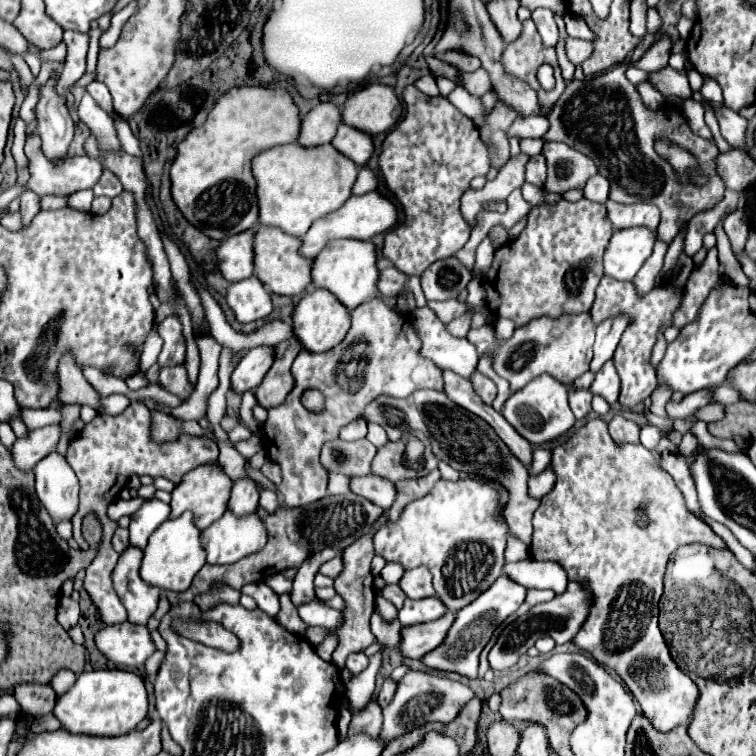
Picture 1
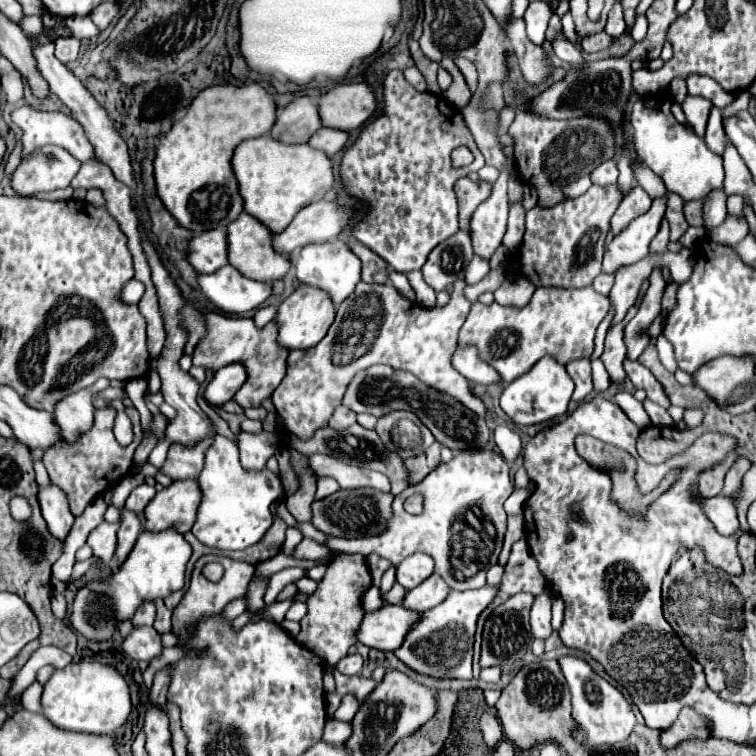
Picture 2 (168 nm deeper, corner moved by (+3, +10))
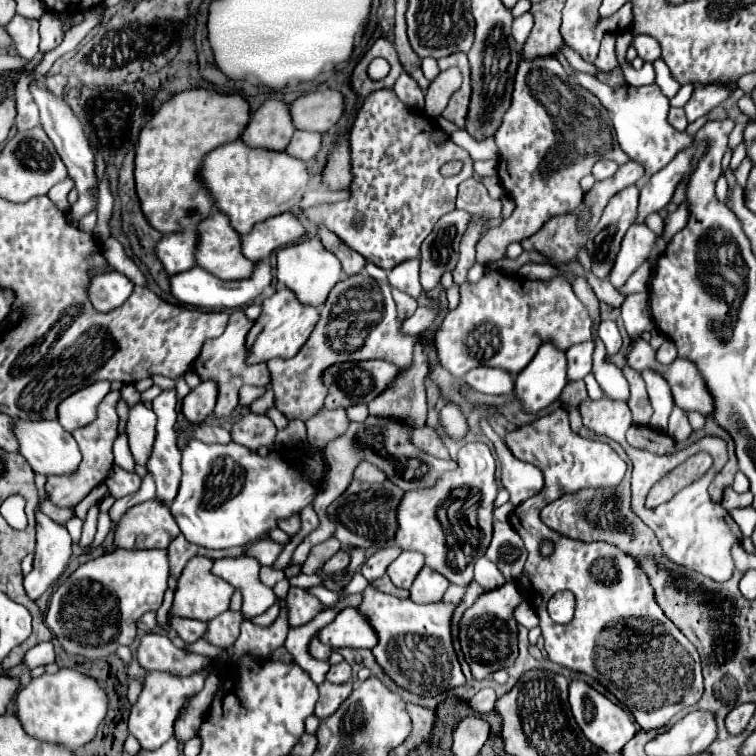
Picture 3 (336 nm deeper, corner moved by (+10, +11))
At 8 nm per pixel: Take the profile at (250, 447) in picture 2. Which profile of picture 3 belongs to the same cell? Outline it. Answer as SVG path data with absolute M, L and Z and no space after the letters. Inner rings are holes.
M250 411L234 423L232 439L250 449L258 449L260 445L272 447L276 431L278 431L276 425L266 415L258 415Z

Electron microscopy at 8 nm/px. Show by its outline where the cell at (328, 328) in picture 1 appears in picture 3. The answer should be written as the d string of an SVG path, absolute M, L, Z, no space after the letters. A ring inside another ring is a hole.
M278 289L272 297L264 299L262 303L262 315L254 321L248 337L246 337L246 349L248 349L248 363L268 363L270 359L290 359L294 357L300 347L310 337L314 325L318 323L318 309L312 305L302 305L290 289Z

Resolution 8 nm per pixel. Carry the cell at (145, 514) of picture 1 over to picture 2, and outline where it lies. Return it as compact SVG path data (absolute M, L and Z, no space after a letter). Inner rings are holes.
M141 484L141 486L137 486L131 494L129 494L129 498L127 498L127 502L125 502L125 508L127 510L133 510L141 520L145 520L145 506L149 504L149 500L155 496L155 488L153 486L147 486L147 484Z

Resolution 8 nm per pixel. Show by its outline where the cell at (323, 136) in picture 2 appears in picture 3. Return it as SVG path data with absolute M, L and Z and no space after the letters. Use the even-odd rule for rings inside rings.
M296 131L286 147L286 153L300 161L308 161L310 157L316 155L318 149L320 149L320 133Z

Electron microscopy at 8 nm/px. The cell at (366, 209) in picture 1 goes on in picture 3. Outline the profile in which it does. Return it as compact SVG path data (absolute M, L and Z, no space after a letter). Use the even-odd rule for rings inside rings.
M282 213L254 225L254 229L240 239L240 251L250 261L268 259L276 249L300 241L302 235L304 227L298 217L294 213Z

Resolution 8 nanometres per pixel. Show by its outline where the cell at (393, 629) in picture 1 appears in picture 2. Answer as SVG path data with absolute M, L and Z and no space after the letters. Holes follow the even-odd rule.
M371 586L371 588L365 592L363 608L365 608L367 612L377 612L379 608L383 608L383 598L381 598L377 586Z

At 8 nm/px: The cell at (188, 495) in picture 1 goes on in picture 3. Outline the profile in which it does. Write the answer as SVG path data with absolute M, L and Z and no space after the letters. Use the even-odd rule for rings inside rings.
M152 499L128 509L114 531L114 547L116 549L166 549L170 541L180 535L176 521L170 517L170 507Z

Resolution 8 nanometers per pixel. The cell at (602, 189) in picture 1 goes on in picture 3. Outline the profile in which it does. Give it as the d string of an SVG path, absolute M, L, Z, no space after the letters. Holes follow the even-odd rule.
M602 159L602 161L598 161L598 163L594 165L592 175L596 177L596 181L602 181L602 179L606 179L606 177L612 177L616 171L618 171L618 165L616 165L614 161Z

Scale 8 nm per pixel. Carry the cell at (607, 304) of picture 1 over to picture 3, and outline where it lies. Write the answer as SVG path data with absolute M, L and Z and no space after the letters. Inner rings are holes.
M642 373L642 377L646 381L646 389L654 407L654 415L648 425L658 433L666 433L668 415L674 407L674 401L670 401L670 389L666 389L666 381L662 381L662 377L654 377L654 373Z

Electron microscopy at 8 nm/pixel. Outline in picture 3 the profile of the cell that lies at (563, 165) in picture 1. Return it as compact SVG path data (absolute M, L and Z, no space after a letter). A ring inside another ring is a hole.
M550 57L534 59L534 61L520 61L516 83L514 83L514 95L512 105L506 111L506 117L502 121L502 127L496 133L496 145L500 153L498 163L498 177L502 181L502 187L508 195L512 195L516 209L514 213L502 221L500 227L490 229L476 245L476 261L484 265L486 261L498 261L504 257L506 247L512 241L522 241L530 235L534 235L548 219L556 215L568 215L582 203L582 189L580 179L592 173L592 167L600 159L612 159L618 165L626 163L628 157L622 153L614 127L610 123L610 113L604 109L604 105L586 89L582 89L576 81L570 81L570 75L564 71L564 67Z

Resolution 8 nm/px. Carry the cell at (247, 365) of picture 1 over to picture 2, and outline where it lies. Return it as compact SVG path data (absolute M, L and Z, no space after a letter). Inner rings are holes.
M231 362L229 366L219 368L205 390L207 402L217 406L229 402L235 396L235 392L245 384L245 380L247 380L247 372L241 362Z

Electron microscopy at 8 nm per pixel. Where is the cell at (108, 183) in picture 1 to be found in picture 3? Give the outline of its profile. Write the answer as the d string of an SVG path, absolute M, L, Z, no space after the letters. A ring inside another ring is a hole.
M66 179L66 181L54 185L54 187L48 191L48 197L56 203L56 207L58 207L60 211L68 211L68 209L70 209L70 205L68 205L68 201L66 201L66 195L68 195L68 191L70 191L72 187L74 187L74 185Z

